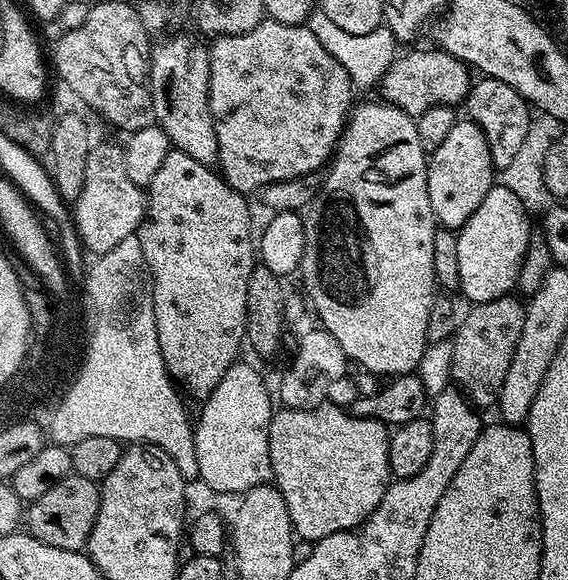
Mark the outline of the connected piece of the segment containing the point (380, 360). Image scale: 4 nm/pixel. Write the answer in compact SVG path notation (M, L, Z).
M384 101L376 102L358 102L350 110L345 129L341 132L341 138L337 141L336 152L324 172L321 190L317 192L316 199L308 208L307 218L304 220L305 249L300 252L299 259L301 259L301 279L305 282L304 294L315 312L316 318L321 318L320 326L328 330L336 341L339 341L347 359L354 364L357 362L363 370L370 371L373 375L396 377L416 372L427 346L427 317L431 313L431 305L437 287L435 264L433 257L431 257L431 249L435 245L435 237L433 236L435 220L427 193L427 173L429 172L427 152L419 141L416 118L395 105Z

